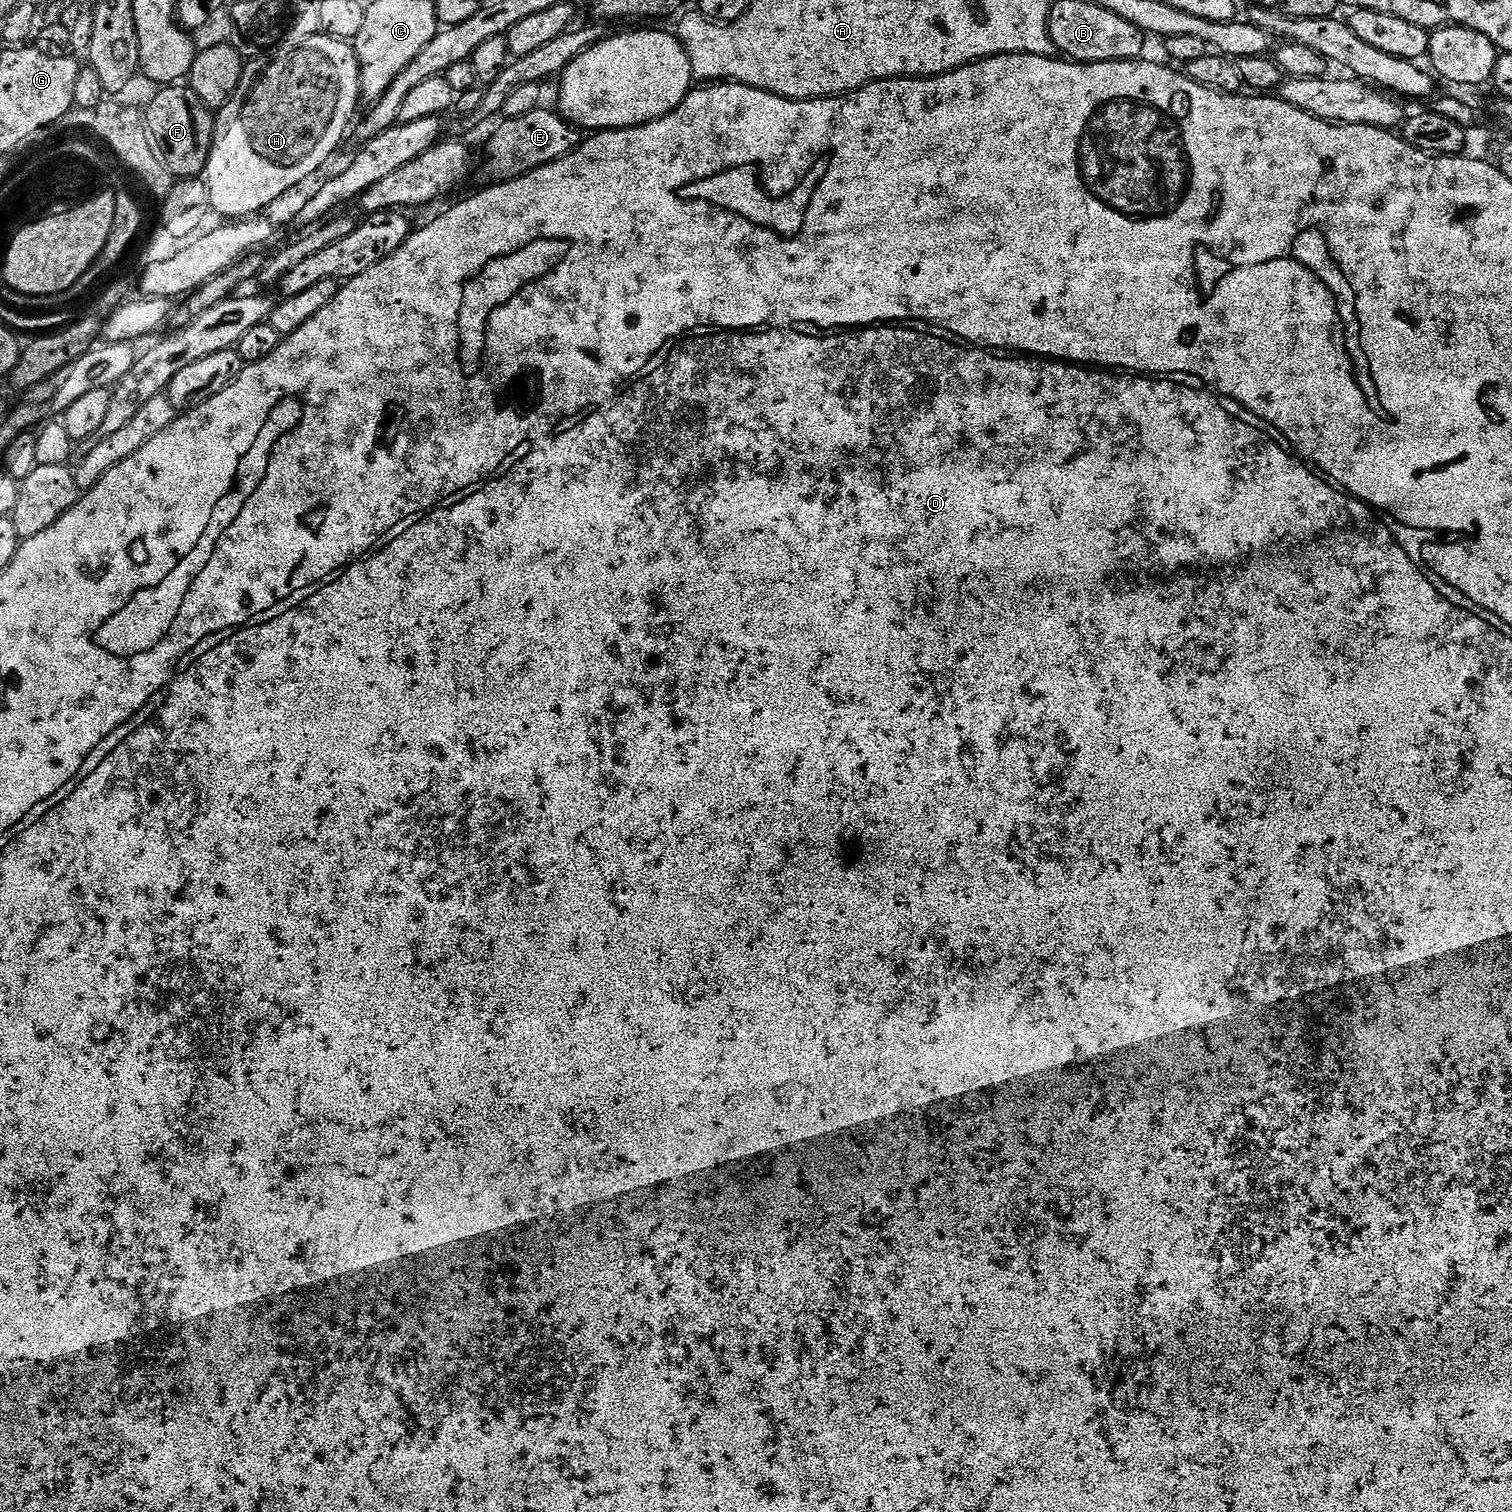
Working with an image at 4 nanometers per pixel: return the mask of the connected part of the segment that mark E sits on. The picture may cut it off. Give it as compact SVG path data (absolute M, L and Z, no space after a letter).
M547 106L535 108L530 114L522 114L513 120L505 119L503 123L489 138L488 149L484 152L484 168L496 182L513 180L541 168L543 164L561 160L582 140L581 133L559 111L552 109L551 112Z

